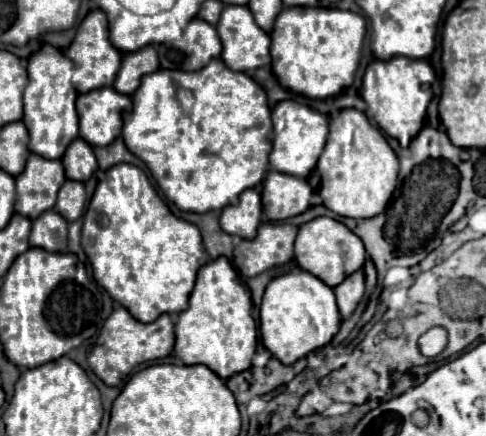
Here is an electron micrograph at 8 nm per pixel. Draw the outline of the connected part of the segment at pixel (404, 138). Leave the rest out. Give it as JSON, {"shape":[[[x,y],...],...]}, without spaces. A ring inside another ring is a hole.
{"shape":[[[393,57],[387,61],[369,63],[363,75],[363,91],[361,97],[367,103],[367,115],[393,139],[407,147],[411,139],[421,131],[427,105],[433,99],[433,67],[423,59],[405,59]]]}

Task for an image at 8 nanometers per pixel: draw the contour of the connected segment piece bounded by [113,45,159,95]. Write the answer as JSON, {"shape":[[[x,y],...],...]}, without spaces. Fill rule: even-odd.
{"shape":[[[143,47],[141,51],[133,51],[123,57],[121,69],[117,73],[113,89],[123,95],[131,95],[137,91],[141,77],[155,73],[159,69],[159,57],[155,47]]]}

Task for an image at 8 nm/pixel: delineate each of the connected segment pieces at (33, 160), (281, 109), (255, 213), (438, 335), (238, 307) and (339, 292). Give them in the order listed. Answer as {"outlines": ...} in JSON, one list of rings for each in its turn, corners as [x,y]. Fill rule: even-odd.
{"outlines":[[[[31,155],[25,171],[17,175],[17,201],[15,211],[27,219],[37,219],[37,215],[53,209],[57,201],[57,191],[65,183],[65,173],[61,161],[43,159]]],[[[281,101],[273,109],[273,129],[275,141],[269,153],[271,169],[285,171],[287,175],[307,177],[315,169],[317,159],[325,147],[329,133],[329,117],[311,107],[303,107],[297,101]]],[[[247,189],[239,195],[239,203],[227,205],[221,213],[221,227],[229,235],[253,239],[261,223],[261,195],[255,189]]],[[[431,327],[419,337],[419,349],[425,357],[435,357],[447,347],[447,329],[445,327]]],[[[215,259],[197,273],[189,307],[175,323],[175,355],[185,365],[207,365],[221,379],[247,371],[257,349],[257,325],[251,317],[251,295],[227,259]]],[[[355,271],[353,275],[349,275],[349,279],[345,279],[341,285],[337,285],[333,291],[335,291],[335,297],[337,297],[341,317],[349,319],[351,313],[355,311],[357,303],[361,301],[363,293],[365,293],[363,271]]]]}

